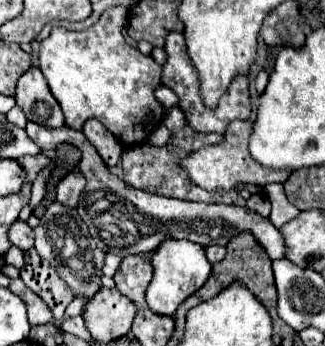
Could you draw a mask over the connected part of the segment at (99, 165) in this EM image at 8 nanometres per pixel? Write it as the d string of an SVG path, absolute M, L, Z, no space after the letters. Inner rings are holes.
M27 122L27 134L37 146L57 146L61 142L73 144L81 150L83 162L79 162L79 170L87 178L85 192L81 194L77 212L89 226L91 236L95 238L97 246L103 252L119 254L119 256L131 256L139 252L151 252L155 250L165 238L187 238L191 242L197 242L201 246L227 246L229 240L241 232L251 232L255 240L263 246L267 256L271 260L285 258L285 244L279 234L279 230L269 222L269 218L263 218L255 214L253 210L239 208L239 206L227 206L227 204L203 204L203 202L187 202L187 200L175 200L165 196L153 196L145 190L129 188L123 180L119 180L115 174L109 172L103 158L99 158L97 150L87 142L85 134L71 128L47 128L39 126L35 122Z

